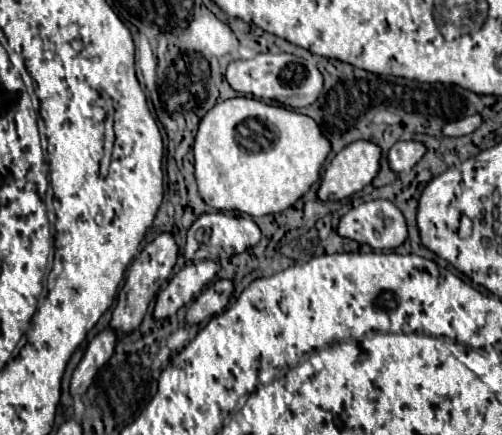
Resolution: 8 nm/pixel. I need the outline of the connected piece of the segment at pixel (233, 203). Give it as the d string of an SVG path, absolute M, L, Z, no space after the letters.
M236 97L218 103L208 111L198 127L194 141L196 181L206 205L218 211L240 211L248 215L270 215L294 205L320 177L320 167L330 153L330 141L322 135L314 119L294 113L280 105L268 105L250 97Z

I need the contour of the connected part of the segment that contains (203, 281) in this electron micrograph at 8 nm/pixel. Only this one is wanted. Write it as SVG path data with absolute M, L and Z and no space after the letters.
M194 261L180 269L166 287L158 293L154 305L154 319L166 319L180 307L190 303L218 273L216 261Z

